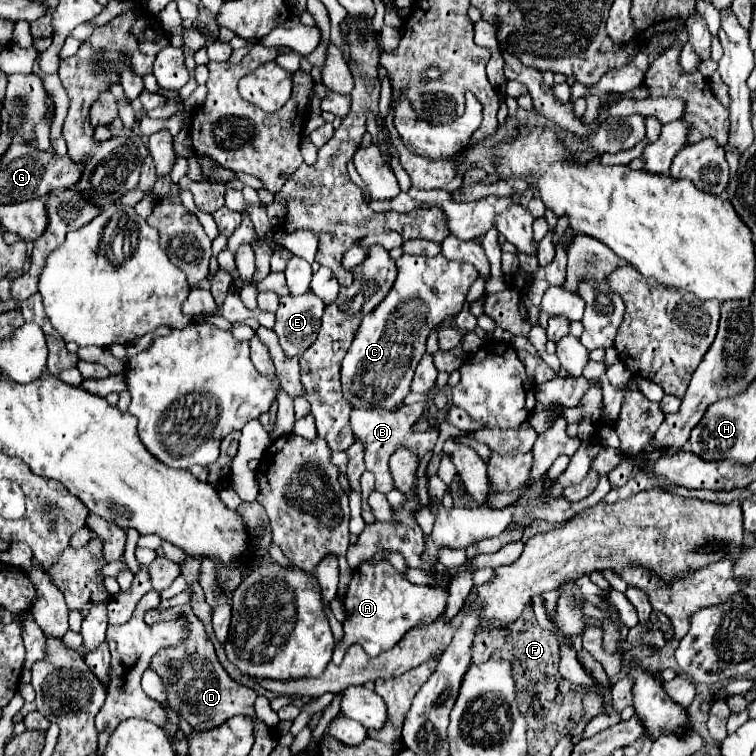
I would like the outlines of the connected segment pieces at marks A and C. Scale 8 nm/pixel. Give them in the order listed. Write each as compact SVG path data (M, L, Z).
M388 560L380 562L362 562L350 580L348 594L344 598L346 620L344 620L344 638L340 646L335 647L332 662L339 665L352 644L360 644L368 656L382 654L396 646L400 638L414 628L418 622L426 620L432 622L444 608L448 600L448 588L432 588L432 586L418 586L408 582Z
M402 254L396 260L398 278L388 296L362 318L354 342L342 362L344 398L354 408L386 408L396 412L410 394L414 368L426 352L428 332L446 316L456 316L464 298L478 278L470 264L450 262L442 254L436 258Z

